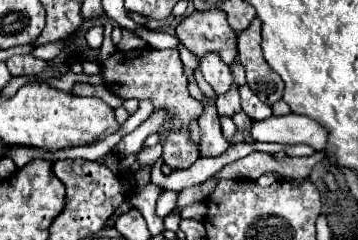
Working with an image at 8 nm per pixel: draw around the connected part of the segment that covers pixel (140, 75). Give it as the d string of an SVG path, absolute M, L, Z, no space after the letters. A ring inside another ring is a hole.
M151 47L145 49L135 49L135 51L115 51L103 65L101 65L101 79L105 87L121 97L123 101L127 99L137 99L145 101L149 99L157 109L165 109L165 125L169 125L167 139L163 143L163 161L169 165L173 171L177 169L189 169L197 159L199 159L199 145L191 141L189 135L189 125L191 121L197 121L203 113L203 105L193 99L187 91L187 75L183 71L183 63L179 59L179 51L157 51Z

